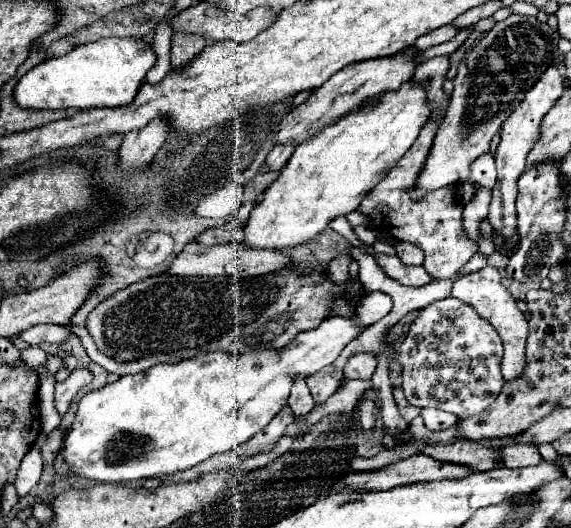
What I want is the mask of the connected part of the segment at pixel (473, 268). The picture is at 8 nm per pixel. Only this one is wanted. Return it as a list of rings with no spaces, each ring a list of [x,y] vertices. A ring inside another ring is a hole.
[[[475,253],[472,258],[465,264],[461,270],[459,270],[459,276],[476,272],[487,265],[487,258],[480,253]]]

